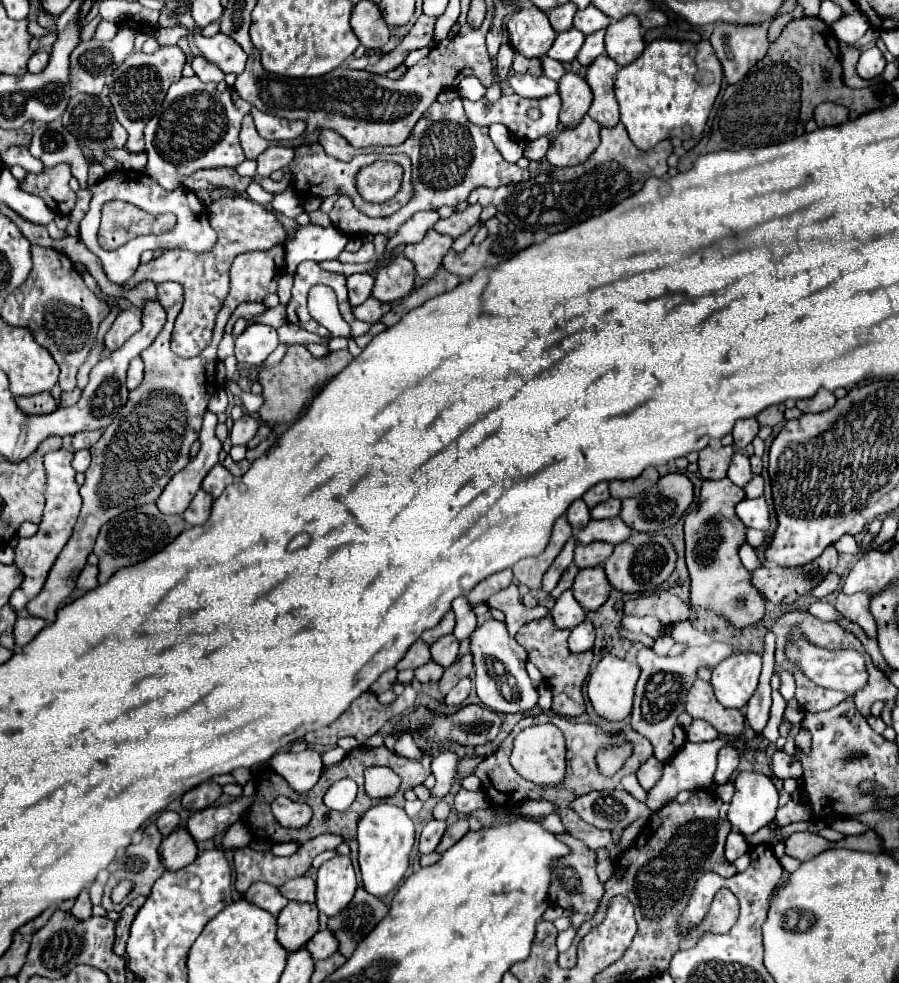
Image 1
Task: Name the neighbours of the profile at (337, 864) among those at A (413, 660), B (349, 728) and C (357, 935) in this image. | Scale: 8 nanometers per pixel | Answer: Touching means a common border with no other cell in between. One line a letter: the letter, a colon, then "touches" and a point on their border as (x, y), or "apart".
A: apart
B: apart
C: touches (345, 905)

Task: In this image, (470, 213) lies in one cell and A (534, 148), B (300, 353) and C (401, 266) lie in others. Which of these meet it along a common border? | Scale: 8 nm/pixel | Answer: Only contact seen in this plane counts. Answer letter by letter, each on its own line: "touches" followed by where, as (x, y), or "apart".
A: apart
B: apart
C: apart

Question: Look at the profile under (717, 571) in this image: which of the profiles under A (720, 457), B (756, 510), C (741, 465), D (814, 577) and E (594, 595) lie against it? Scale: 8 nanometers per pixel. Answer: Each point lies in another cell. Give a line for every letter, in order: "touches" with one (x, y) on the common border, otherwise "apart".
A: touches (715, 479)
B: touches (738, 514)
C: touches (734, 482)
D: touches (757, 588)
E: apart

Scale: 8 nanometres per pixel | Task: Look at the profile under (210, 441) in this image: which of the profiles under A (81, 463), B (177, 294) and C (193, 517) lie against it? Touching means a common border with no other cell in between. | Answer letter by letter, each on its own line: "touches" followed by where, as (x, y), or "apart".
A: apart
B: touches (173, 477)
C: touches (191, 501)

